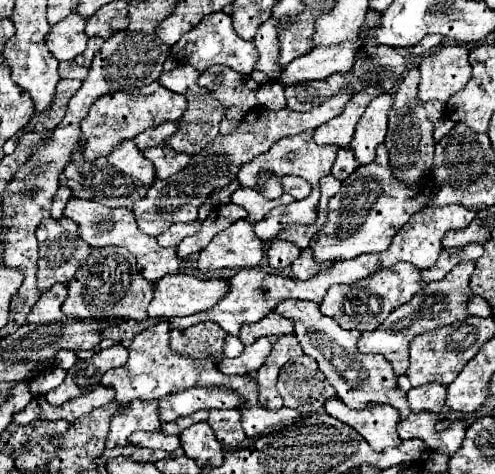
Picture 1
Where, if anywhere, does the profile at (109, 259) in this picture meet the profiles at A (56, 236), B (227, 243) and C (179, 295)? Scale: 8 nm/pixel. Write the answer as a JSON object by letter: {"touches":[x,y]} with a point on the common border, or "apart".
{"A":{"touches":[79,266]},"B":"apart","C":{"touches":[151,300]}}

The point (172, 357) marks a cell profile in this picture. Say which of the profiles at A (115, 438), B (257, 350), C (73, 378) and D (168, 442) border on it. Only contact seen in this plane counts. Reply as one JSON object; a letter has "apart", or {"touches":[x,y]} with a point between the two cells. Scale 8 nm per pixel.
{"A":{"touches":[140,400]},"B":{"touches":[232,374]},"C":{"touches":[116,367]},"D":"apart"}

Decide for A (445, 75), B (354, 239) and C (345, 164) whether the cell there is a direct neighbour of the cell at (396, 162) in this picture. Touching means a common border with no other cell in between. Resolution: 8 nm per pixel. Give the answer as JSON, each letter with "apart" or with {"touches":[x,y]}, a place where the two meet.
{"A":{"touches":[418,90]},"B":{"touches":[394,174]},"C":"apart"}

